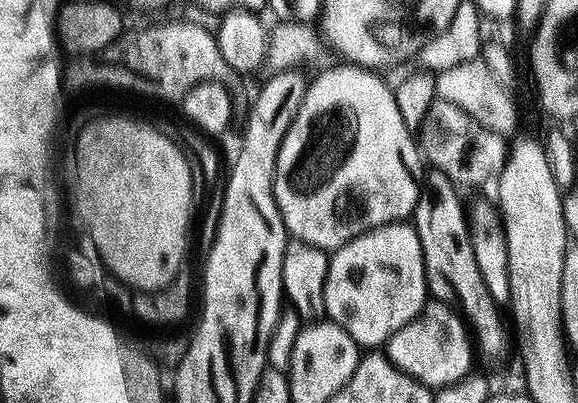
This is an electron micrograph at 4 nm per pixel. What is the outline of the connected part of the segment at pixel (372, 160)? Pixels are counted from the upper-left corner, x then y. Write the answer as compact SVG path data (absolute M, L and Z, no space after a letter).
M344 65L346 67L330 67L318 75L318 80L311 82L306 89L306 96L284 137L278 150L278 160L274 170L274 200L278 202L278 212L282 215L282 224L287 232L295 239L302 239L311 243L313 247L333 249L343 247L350 239L355 239L364 231L371 231L373 227L383 227L386 223L406 221L414 214L414 207L418 204L420 190L420 176L424 171L424 159L420 154L419 144L415 136L404 125L404 117L400 117L400 105L396 105L391 84L381 79L381 74L361 65Z

